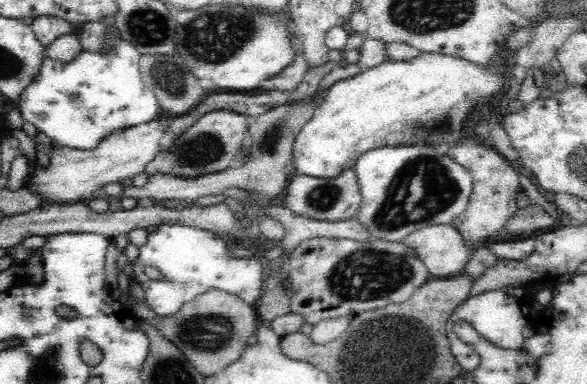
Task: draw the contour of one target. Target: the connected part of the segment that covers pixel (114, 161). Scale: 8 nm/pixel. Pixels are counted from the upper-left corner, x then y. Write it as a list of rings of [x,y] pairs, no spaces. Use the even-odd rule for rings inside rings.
[[[155,119],[110,132],[91,149],[76,149],[67,145],[63,145],[63,148],[53,148],[49,152],[49,166],[37,168],[29,176],[27,188],[41,200],[50,200],[50,202],[71,204],[71,202],[90,200],[97,192],[101,192],[101,186],[111,182],[128,183],[134,176],[144,172],[144,166],[162,151],[159,140],[165,133],[165,121]]]

